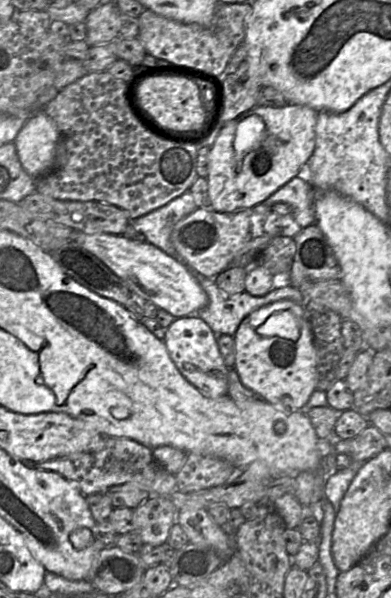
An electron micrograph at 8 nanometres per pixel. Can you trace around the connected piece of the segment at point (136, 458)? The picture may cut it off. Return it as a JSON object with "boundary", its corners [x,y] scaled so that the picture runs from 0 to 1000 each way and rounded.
{"boundary":[[[266,729],[266,747],[253,754],[194,758],[82,776],[90,783],[151,791],[199,813],[217,829],[266,824],[286,813],[315,809],[335,809],[407,829],[432,829],[450,819],[450,796],[396,773],[389,751],[320,731]]]}

